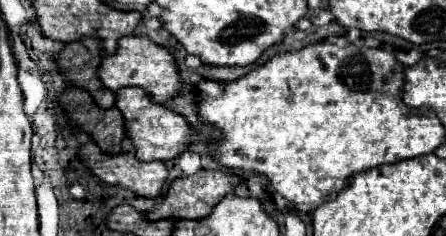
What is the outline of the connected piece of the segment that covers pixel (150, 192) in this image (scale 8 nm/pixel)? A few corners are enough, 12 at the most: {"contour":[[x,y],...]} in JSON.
{"contour":[[89,140],[85,164],[107,184],[159,198],[165,162],[141,162],[131,140],[109,156]]}

